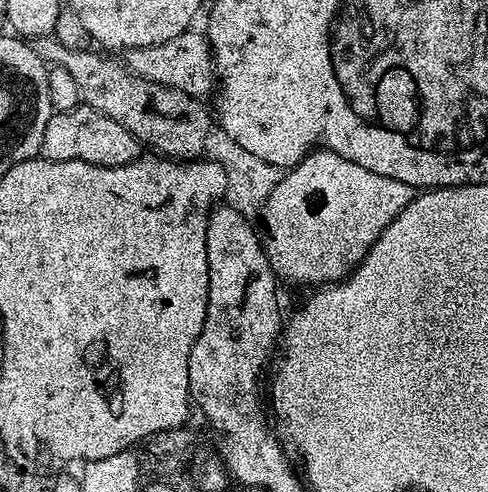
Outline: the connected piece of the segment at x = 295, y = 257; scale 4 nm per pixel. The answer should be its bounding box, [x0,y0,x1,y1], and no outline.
[262,147,414,287]

